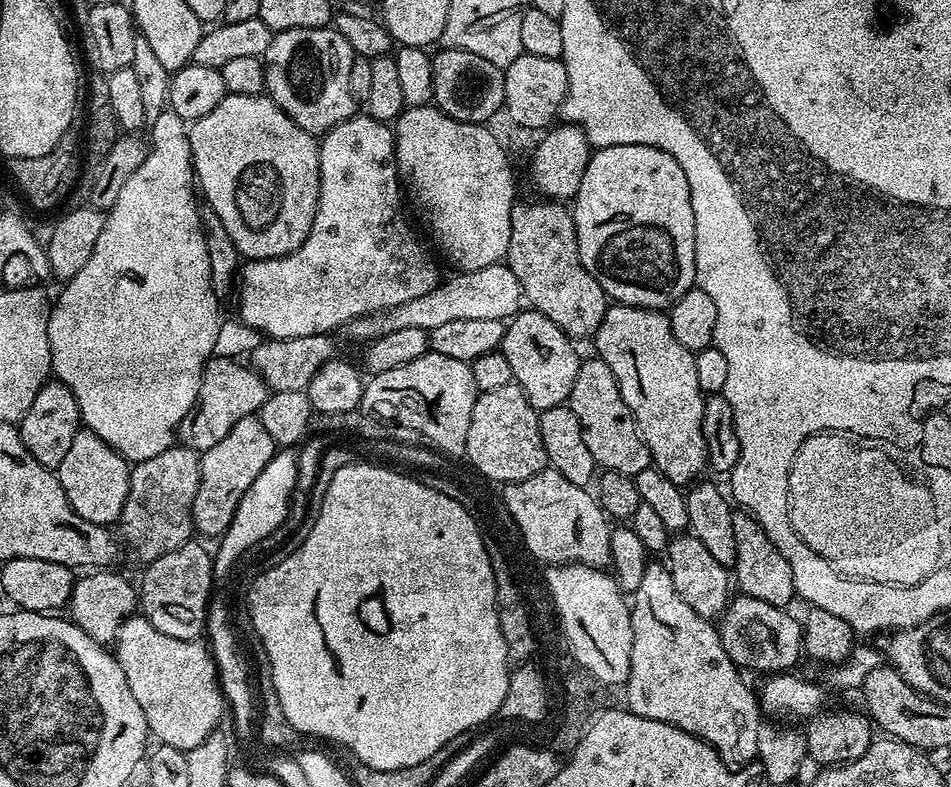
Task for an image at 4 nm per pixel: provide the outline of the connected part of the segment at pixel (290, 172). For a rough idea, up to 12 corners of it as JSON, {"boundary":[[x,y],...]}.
{"boundary":[[267,94],[191,125],[192,167],[245,261],[312,229],[320,145]]}

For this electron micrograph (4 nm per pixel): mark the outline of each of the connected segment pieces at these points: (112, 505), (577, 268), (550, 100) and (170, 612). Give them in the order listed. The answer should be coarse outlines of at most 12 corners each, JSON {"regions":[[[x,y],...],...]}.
{"regions":[[[85,428],[56,473],[80,517],[105,526],[129,496],[131,465]],[[512,208],[523,299],[576,342],[610,306],[582,266],[571,211]],[[524,52],[503,69],[503,111],[544,130],[568,89],[563,59]],[[189,542],[138,580],[142,615],[197,639],[208,622],[213,553]]]}

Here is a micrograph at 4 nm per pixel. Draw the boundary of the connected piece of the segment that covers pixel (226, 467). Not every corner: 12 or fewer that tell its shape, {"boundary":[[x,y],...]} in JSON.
{"boundary":[[247,416],[200,457],[195,531],[220,538],[278,445]]}

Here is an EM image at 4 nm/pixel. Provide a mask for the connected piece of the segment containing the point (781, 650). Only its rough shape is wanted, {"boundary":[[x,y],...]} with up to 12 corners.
{"boundary":[[729,599],[718,631],[737,668],[784,674],[802,624],[770,602]]}

